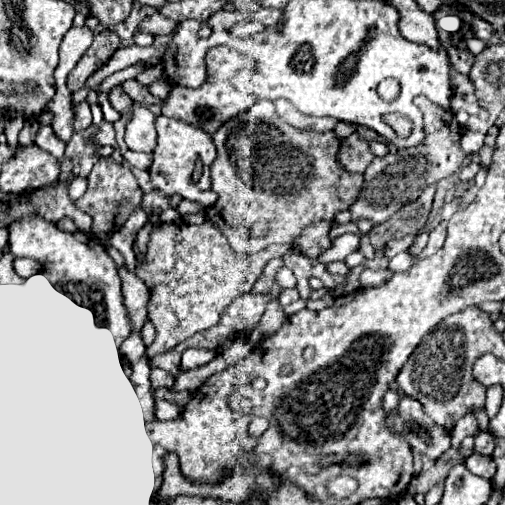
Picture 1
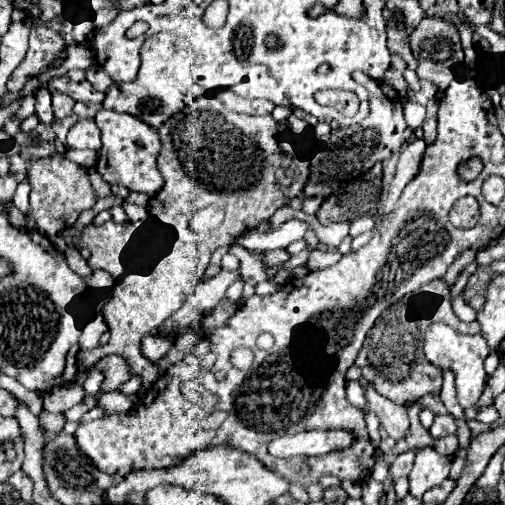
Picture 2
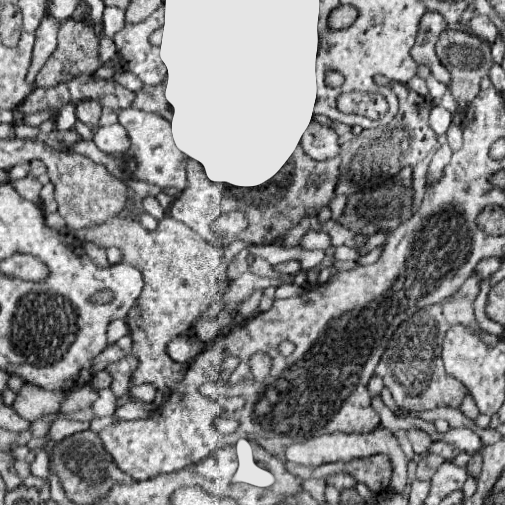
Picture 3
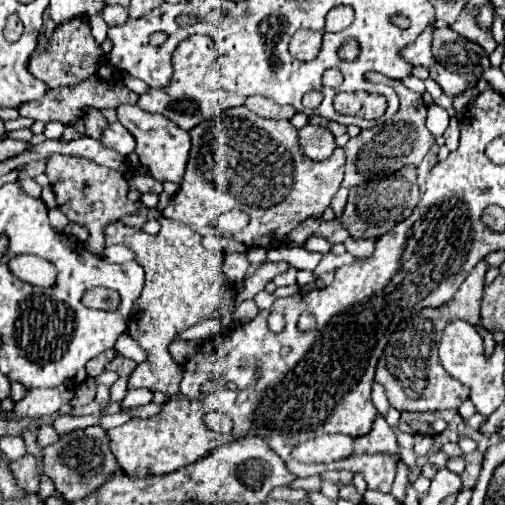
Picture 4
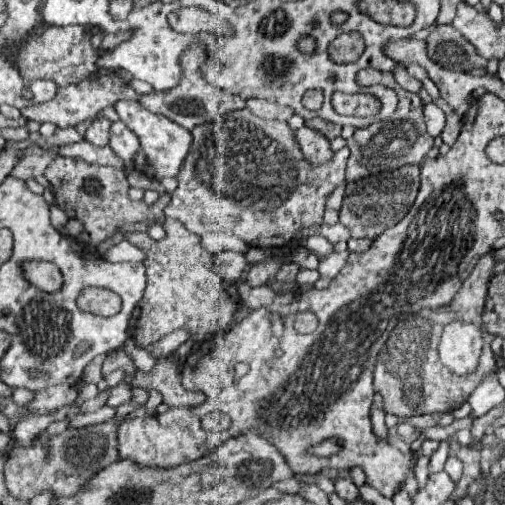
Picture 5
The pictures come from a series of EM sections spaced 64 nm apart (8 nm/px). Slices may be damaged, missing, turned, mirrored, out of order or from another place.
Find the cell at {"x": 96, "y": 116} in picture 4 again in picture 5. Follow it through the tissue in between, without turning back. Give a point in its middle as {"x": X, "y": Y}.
{"x": 98, "y": 135}

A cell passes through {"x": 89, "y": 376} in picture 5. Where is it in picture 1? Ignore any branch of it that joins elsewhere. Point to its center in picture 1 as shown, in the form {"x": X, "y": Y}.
{"x": 193, "y": 274}

